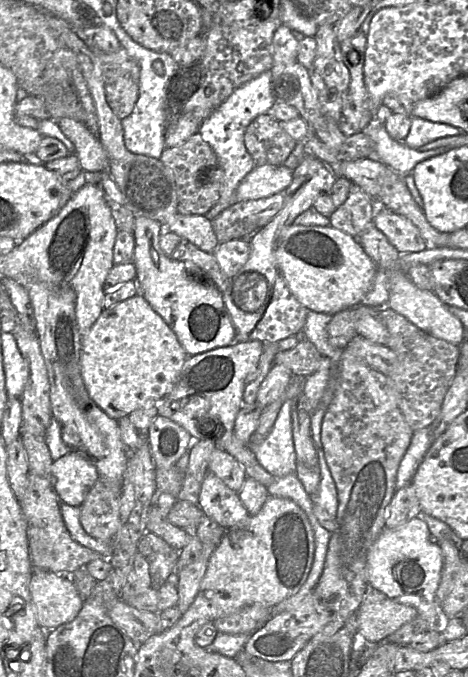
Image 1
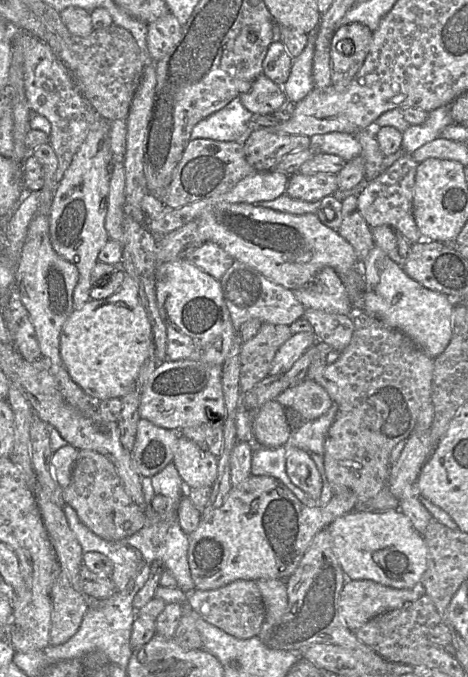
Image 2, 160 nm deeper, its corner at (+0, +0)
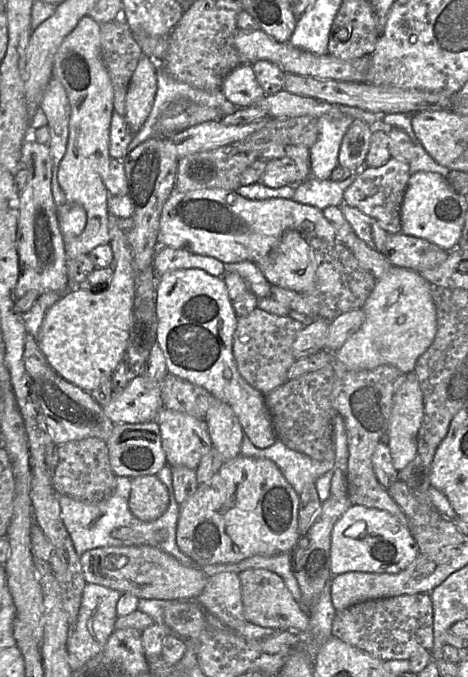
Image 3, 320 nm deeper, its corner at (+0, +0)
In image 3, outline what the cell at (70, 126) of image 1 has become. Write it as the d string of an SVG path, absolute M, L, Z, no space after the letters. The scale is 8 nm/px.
M109 213L108 231L113 252L113 275L106 285L96 287L96 291L70 289L48 308L40 326L37 342L47 364L65 380L80 389L91 392L103 379L112 376L126 349L129 329L133 320L135 303L135 274L132 255L126 233L118 224L119 218Z

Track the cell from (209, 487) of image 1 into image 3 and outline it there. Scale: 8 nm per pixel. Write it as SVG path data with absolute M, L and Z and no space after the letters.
M163 407L156 422L167 465L196 470L201 458L213 447L205 420Z

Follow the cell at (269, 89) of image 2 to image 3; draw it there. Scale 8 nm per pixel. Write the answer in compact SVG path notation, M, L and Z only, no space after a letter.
M241 65L223 80L221 92L238 108L253 106L266 94L258 84L251 65Z

